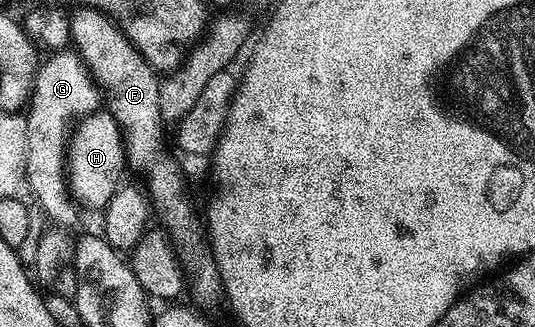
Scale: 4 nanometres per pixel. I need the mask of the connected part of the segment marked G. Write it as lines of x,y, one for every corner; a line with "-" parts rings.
60,49
51,55
53,56
50,59
45,62
43,60
37,68
35,85
32,89
32,94
29,96
24,115
27,123
27,163
25,165
25,173
28,189
31,195
33,193
41,209
52,223
40,237
39,235
37,236
36,242
38,241
38,243
34,251
32,269
37,282
42,285
43,283
53,284
60,272
65,270
65,267
75,258
78,245
73,235
78,223
78,211
68,178
68,150
73,127
83,121
83,119
95,114
102,105
101,88
90,74
88,66
80,58
79,52
72,49

